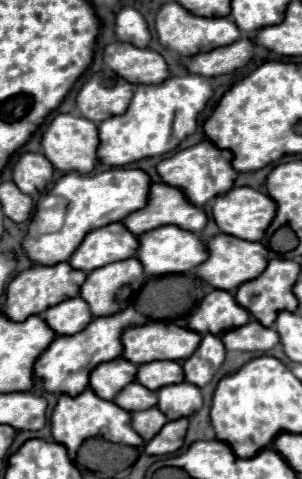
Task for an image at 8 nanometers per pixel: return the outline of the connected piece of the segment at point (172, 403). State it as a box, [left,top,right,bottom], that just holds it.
[158,383,202,421]

